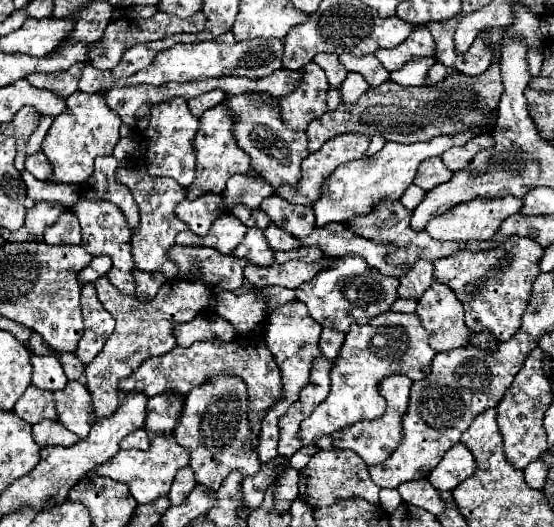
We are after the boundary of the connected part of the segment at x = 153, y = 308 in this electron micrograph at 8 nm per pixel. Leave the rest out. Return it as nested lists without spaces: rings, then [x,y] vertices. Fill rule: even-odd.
[[[106,276],[98,278],[96,290],[98,290],[98,300],[114,316],[116,330],[108,338],[104,350],[86,366],[86,378],[88,378],[88,390],[94,400],[96,418],[108,418],[118,408],[118,392],[120,392],[118,382],[130,376],[146,358],[166,354],[176,346],[176,338],[172,336],[174,326],[190,322],[202,310],[206,310],[210,306],[210,290],[198,280],[194,282],[194,280],[176,278],[164,282],[156,298],[148,304],[142,304],[136,298],[120,292],[110,284]]]

